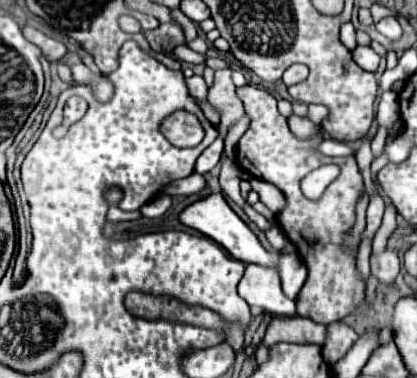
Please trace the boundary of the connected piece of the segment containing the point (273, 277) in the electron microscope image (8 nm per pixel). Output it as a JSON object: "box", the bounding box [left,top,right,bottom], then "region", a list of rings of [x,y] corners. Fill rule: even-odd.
{"box":[237,265,297,317],"region":[[[247,265],[245,275],[239,281],[237,289],[239,297],[243,297],[249,305],[259,305],[261,309],[273,315],[283,315],[283,317],[297,315],[295,301],[287,299],[281,291],[279,271],[275,267]]]}

